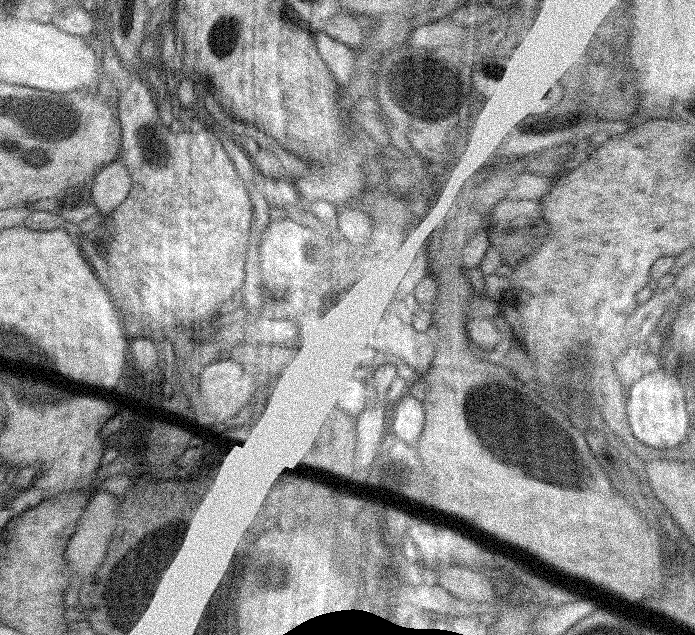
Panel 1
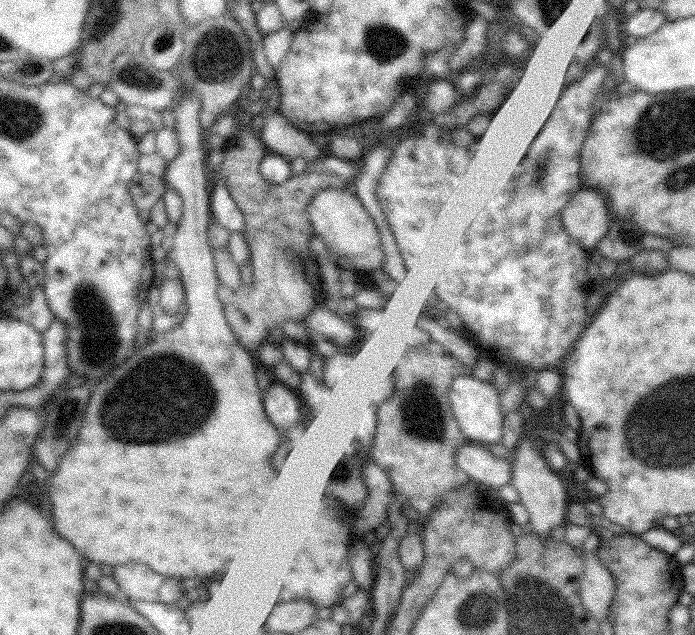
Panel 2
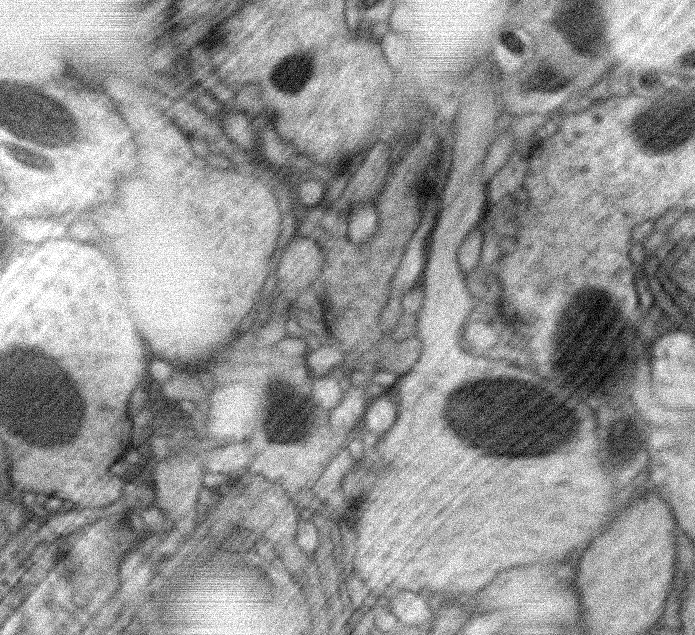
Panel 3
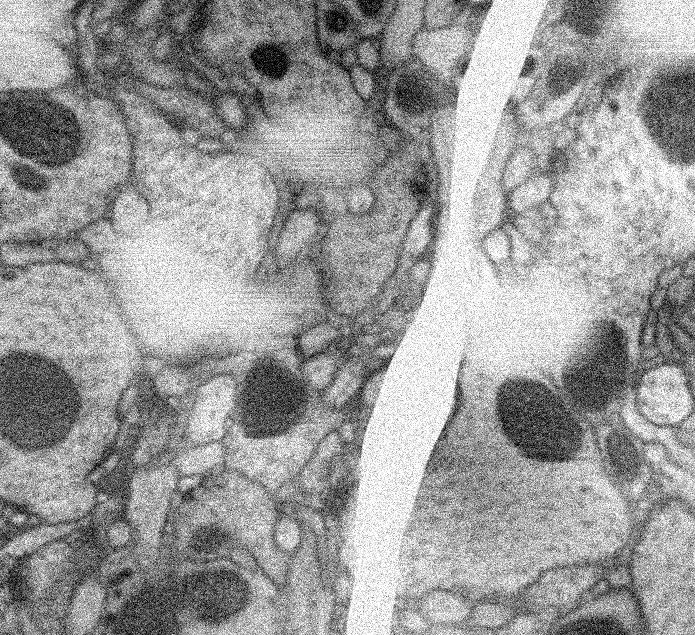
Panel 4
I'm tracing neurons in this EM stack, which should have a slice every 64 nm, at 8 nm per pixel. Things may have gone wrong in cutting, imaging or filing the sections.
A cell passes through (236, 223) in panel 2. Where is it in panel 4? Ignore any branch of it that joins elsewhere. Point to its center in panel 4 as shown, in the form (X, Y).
(418, 237)

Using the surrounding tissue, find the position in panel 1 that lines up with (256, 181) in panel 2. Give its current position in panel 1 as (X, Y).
(373, 236)

